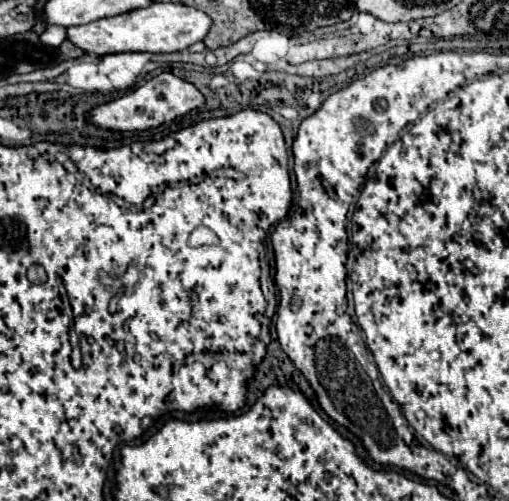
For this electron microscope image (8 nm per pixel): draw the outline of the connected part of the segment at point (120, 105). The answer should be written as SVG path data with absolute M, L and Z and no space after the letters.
M163 72L163 74L157 74L155 78L147 80L143 86L127 92L125 96L95 108L95 112L91 112L91 122L99 124L101 128L111 128L111 130L121 130L121 132L147 130L147 128L155 128L163 122L171 122L177 116L183 116L193 108L201 108L203 104L205 104L205 98L193 84L173 76L169 72Z

